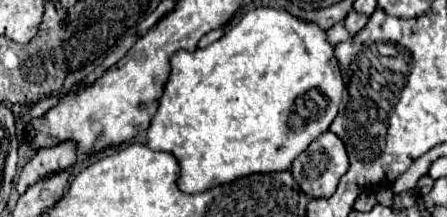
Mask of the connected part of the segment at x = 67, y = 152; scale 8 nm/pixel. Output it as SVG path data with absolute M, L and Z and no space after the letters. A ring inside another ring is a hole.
M65 140L65 142L49 146L49 148L39 148L37 154L25 164L25 168L19 176L17 192L23 194L27 190L27 186L35 184L37 180L45 178L47 174L51 174L55 170L69 168L75 162L77 162L77 146L71 140Z

